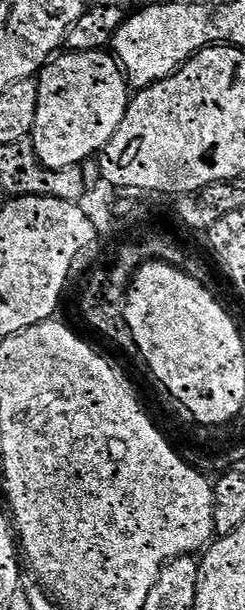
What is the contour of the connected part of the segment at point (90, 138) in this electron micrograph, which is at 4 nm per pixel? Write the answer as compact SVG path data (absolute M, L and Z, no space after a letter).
M105 50L59 54L42 68L36 82L38 100L32 142L36 157L45 167L53 171L78 167L85 159L106 150L132 98L123 68L113 54Z

